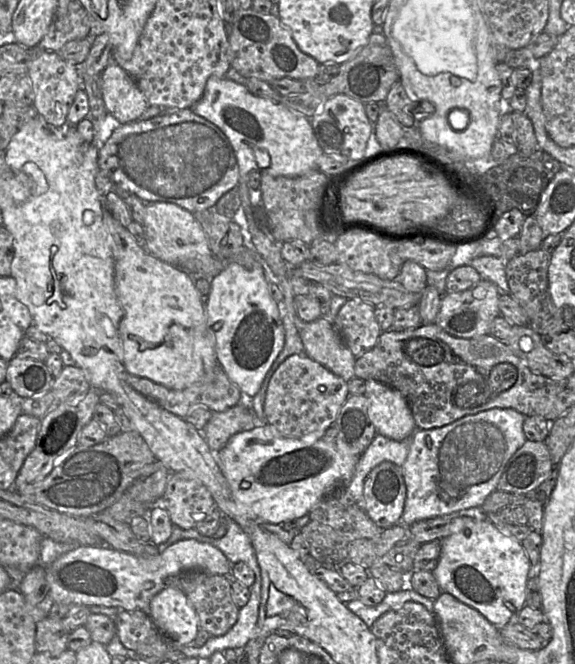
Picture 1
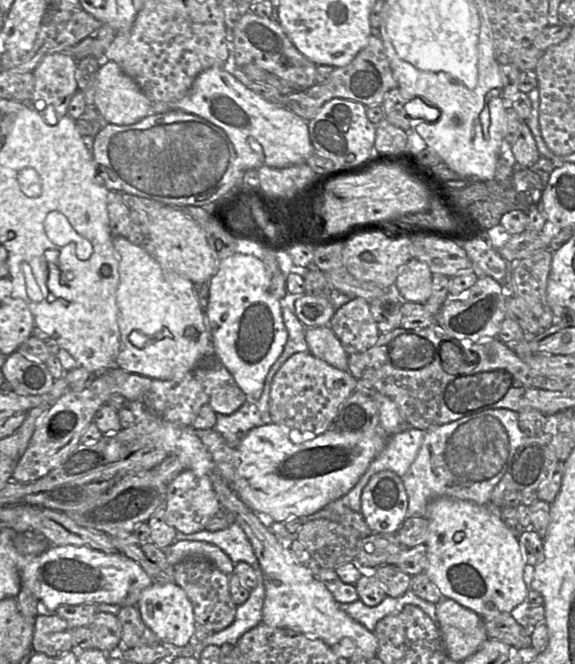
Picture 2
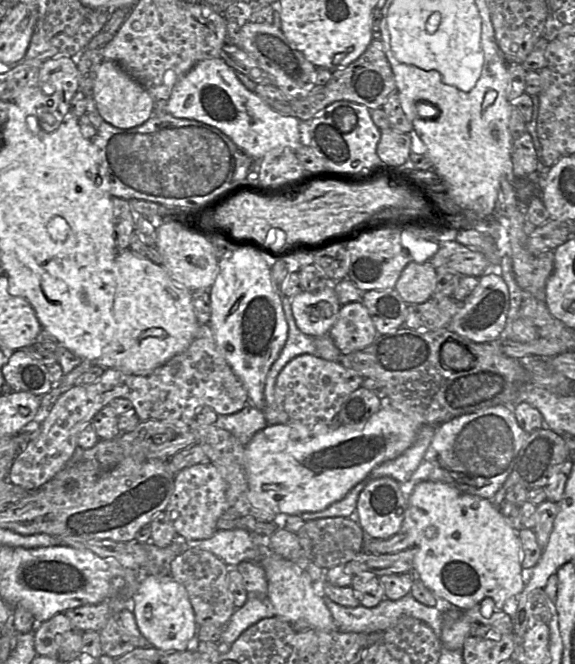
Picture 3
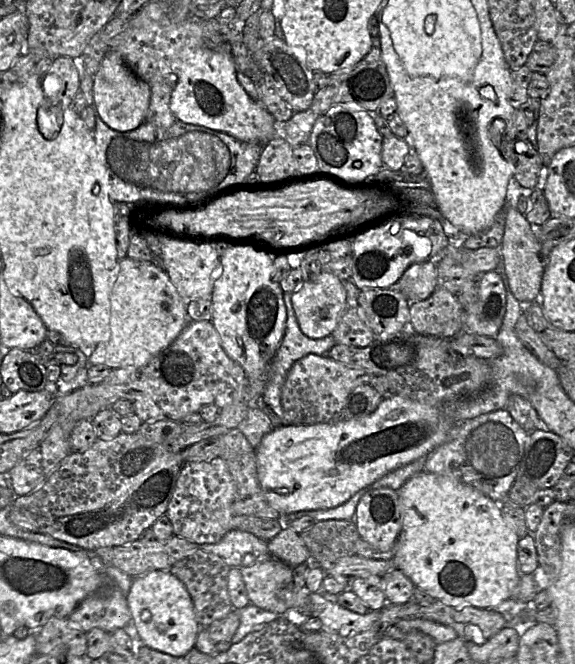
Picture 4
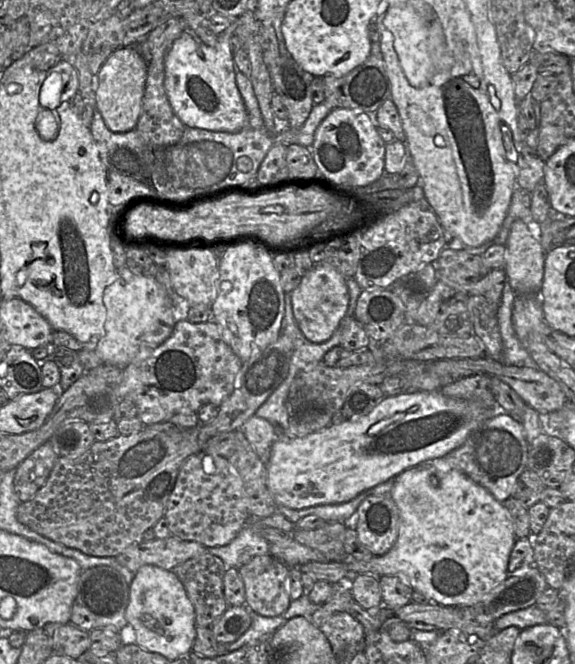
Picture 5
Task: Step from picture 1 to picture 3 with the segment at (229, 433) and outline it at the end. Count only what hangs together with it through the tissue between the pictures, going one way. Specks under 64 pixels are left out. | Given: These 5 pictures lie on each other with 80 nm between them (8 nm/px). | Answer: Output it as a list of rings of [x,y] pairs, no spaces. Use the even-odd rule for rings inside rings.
[[[247,404],[235,414],[219,415],[214,425],[229,431],[242,445],[246,446],[253,436],[263,430],[268,423],[263,411],[253,404]]]

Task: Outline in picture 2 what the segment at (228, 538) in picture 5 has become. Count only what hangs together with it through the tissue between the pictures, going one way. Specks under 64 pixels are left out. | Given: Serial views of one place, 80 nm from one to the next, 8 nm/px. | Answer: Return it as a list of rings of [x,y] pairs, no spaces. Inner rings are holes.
[[[183,470],[167,486],[164,503],[165,520],[178,532],[193,534],[205,530],[208,521],[220,508],[221,504],[207,476],[197,476],[191,470]]]

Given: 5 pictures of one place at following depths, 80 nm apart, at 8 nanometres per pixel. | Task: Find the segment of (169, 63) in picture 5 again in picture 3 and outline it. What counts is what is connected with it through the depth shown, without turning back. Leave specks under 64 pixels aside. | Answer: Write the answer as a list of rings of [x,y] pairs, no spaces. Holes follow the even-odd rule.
[[[221,58],[202,60],[183,75],[167,100],[165,112],[219,129],[254,160],[260,160],[274,148],[288,147],[295,151],[301,146],[300,120],[294,115],[275,111],[246,89],[237,78],[236,71]]]

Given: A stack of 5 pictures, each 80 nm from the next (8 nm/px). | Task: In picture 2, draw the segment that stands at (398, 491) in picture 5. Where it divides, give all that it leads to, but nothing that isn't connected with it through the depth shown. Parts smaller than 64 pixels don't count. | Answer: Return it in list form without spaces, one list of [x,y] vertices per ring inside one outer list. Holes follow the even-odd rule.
[[[440,497],[428,504],[427,567],[424,573],[437,587],[443,598],[450,598],[461,606],[477,613],[484,621],[492,620],[501,613],[510,613],[527,597],[523,580],[525,565],[518,535],[485,505],[472,501]]]

